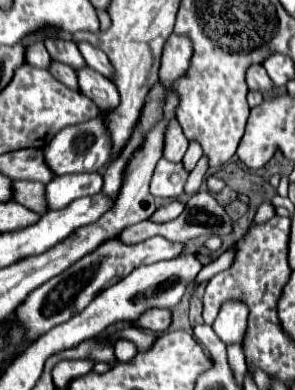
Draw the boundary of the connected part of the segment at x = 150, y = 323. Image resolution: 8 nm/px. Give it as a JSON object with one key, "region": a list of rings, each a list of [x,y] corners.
{"region":[[[151,308],[145,314],[141,314],[133,326],[143,328],[143,330],[153,330],[153,332],[161,332],[171,324],[171,312],[165,308]]]}

